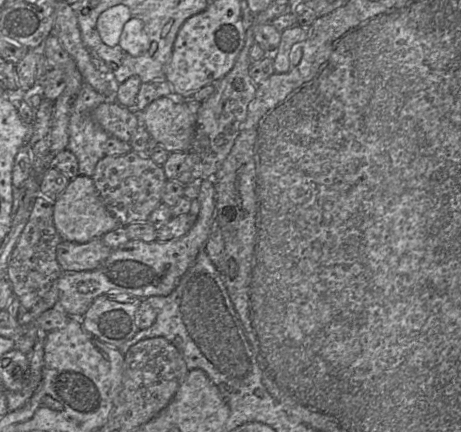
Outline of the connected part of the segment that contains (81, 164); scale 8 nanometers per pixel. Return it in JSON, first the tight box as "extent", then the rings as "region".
{"extent":[67,72,120,177],"region":[[[109,72],[104,75],[111,88],[111,95],[103,95],[95,91],[90,84],[83,82],[81,90],[73,100],[69,120],[69,141],[67,150],[71,151],[78,161],[79,175],[92,177],[97,163],[105,157],[105,143],[110,135],[92,119],[92,111],[102,103],[113,103],[117,100],[120,84],[114,75]]]}

